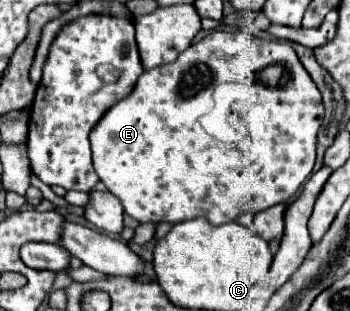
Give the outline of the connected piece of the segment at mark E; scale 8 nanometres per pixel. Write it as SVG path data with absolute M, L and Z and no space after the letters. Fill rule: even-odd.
M210 31L202 41L190 45L184 53L178 55L176 61L172 63L164 63L160 67L154 67L150 71L144 71L136 83L136 87L132 89L132 93L118 101L114 107L110 107L106 111L106 115L102 115L102 119L92 127L90 131L90 145L92 145L92 161L94 161L94 169L100 177L100 181L106 185L106 189L110 193L114 193L120 201L124 211L134 217L140 223L160 223L160 221L168 221L168 223L180 223L180 221L188 221L188 219L196 219L196 217L206 217L210 223L214 225L222 225L222 223L230 223L236 221L238 215L242 213L258 213L266 207L272 207L276 203L288 201L294 197L294 193L300 189L300 185L308 179L308 175L314 169L314 161L316 161L316 141L318 141L318 131L322 127L322 119L324 119L324 107L322 107L322 95L318 91L318 87L314 87L314 81L310 79L308 71L302 67L298 55L294 55L294 49L290 43L284 41L272 41L272 39L258 39L246 31ZM274 65L274 85L270 85L270 81L262 81L262 73L266 67ZM222 83L242 83L248 85L246 93L242 93L240 97L236 97L236 109L226 109L226 113L218 113L220 109L216 107L216 117L206 117L212 109L214 109L214 93L216 87Z

